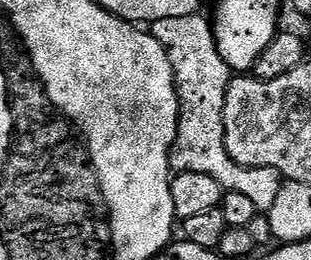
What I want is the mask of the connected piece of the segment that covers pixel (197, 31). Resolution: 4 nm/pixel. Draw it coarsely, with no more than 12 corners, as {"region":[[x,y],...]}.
{"region":[[212,21],[161,32],[175,71],[172,173],[217,178],[267,214],[284,178],[246,168],[225,144],[233,73]]}

